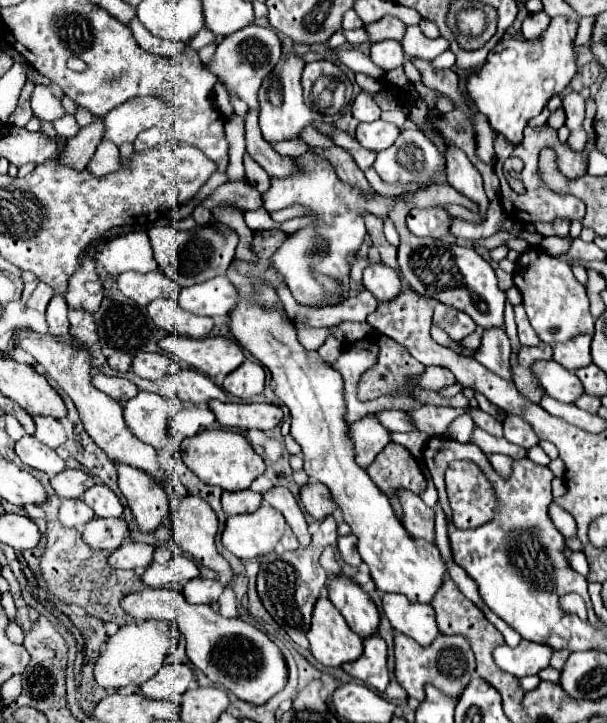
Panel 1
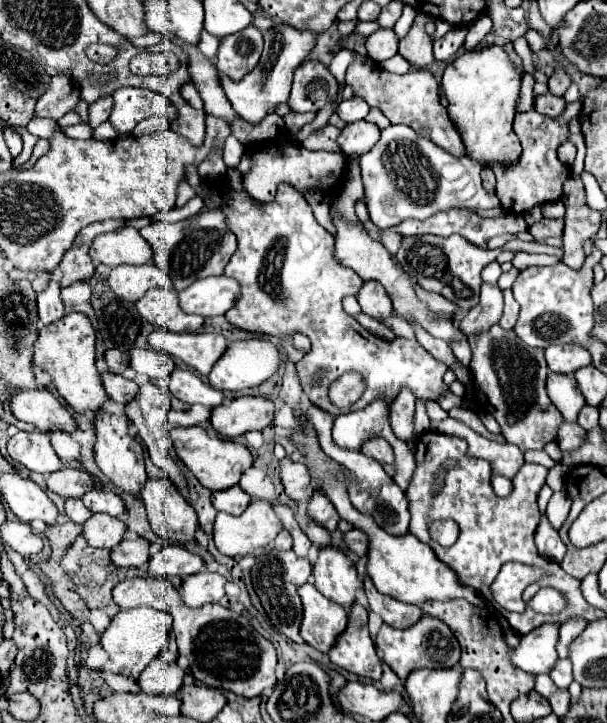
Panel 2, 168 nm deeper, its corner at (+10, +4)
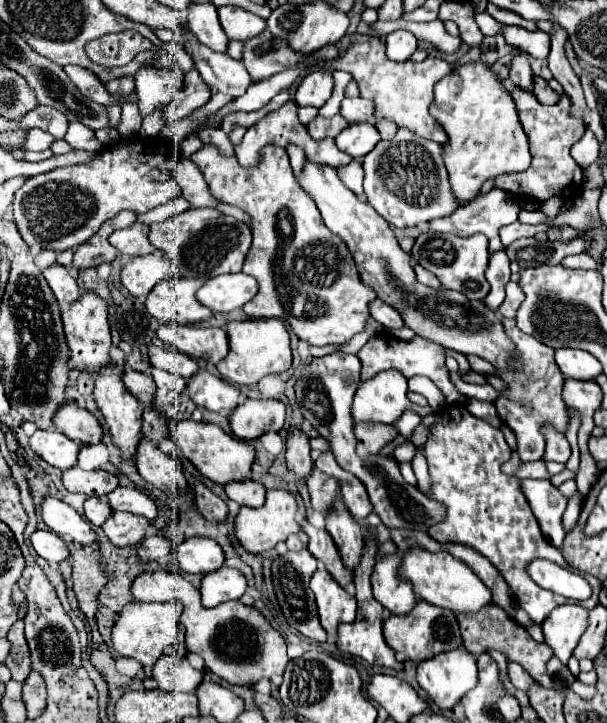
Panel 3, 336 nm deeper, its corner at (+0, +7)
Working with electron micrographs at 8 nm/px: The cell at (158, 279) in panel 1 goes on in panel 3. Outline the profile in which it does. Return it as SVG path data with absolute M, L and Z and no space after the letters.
M157 255L131 257L121 269L121 281L135 297L145 297L155 287L155 283L169 277L179 277L177 265L171 259Z

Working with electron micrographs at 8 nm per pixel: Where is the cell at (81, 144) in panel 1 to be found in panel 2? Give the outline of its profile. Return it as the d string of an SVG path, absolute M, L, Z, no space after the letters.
M105 96L105 98L97 100L97 104L91 104L89 106L89 122L87 124L91 128L97 128L99 124L103 124L109 118L111 106L113 106L113 98L111 96Z

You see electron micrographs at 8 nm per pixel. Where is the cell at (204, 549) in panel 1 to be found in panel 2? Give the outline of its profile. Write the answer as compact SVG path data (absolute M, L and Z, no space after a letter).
M147 480L141 490L141 498L145 502L151 528L159 538L181 546L195 542L199 526L197 512L181 492L177 492L171 480Z

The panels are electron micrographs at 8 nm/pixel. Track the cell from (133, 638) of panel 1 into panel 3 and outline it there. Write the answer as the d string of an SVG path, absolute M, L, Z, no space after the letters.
M167 601L167 603L127 603L123 611L119 613L119 619L113 625L111 639L113 647L123 657L137 659L143 667L153 667L157 659L163 655L165 647L175 643L175 629L183 615L183 603L181 601Z

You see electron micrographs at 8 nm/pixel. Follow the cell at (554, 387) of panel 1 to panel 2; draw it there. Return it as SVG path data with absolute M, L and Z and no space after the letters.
M549 372L547 394L565 420L577 420L577 414L581 410L581 404L585 404L585 398L577 388L577 382L573 376L557 376Z

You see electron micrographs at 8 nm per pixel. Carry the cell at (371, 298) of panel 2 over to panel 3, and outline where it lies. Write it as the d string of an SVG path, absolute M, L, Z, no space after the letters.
M373 301L371 305L369 305L369 309L371 309L371 317L377 321L377 323L381 323L381 325L385 325L385 329L401 329L405 323L403 323L403 319L401 319L401 315L391 307L391 305L387 305L387 303L383 303L383 301Z

